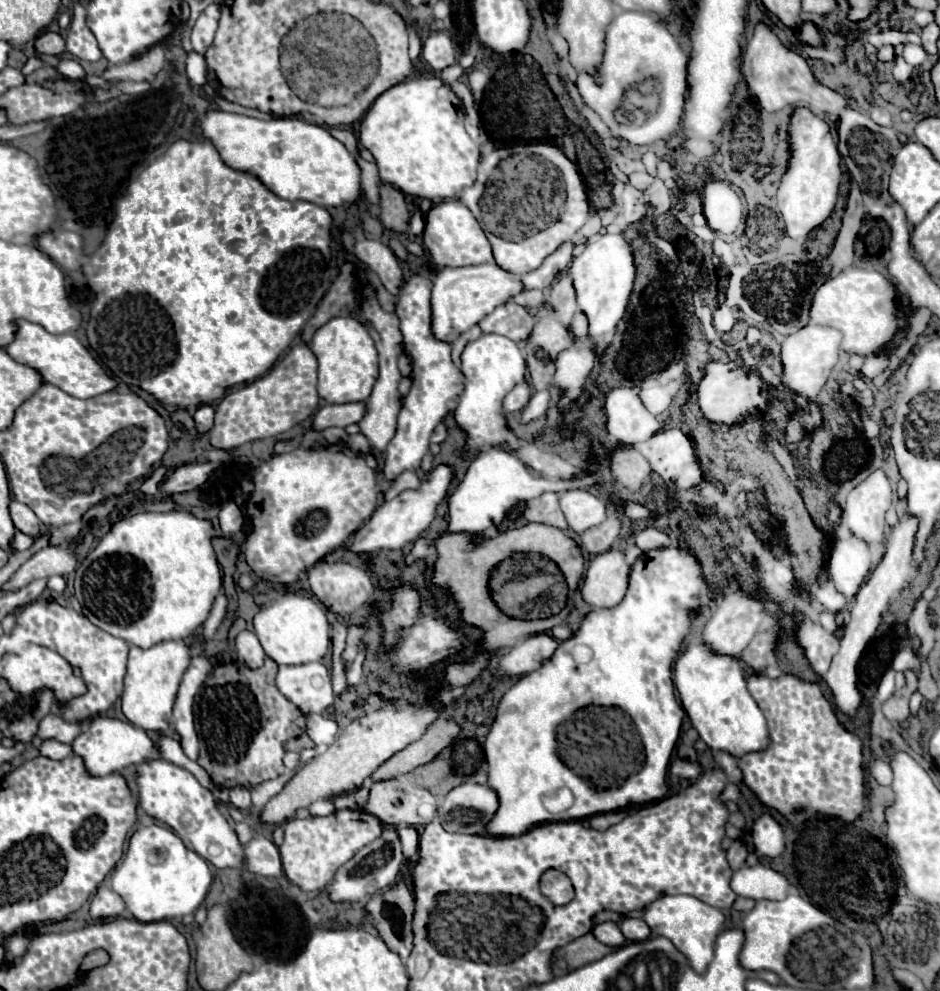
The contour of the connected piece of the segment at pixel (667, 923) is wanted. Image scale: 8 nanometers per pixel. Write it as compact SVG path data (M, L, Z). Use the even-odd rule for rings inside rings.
M679 894L679 896L663 896L655 902L651 902L647 906L643 918L625 918L621 922L621 932L629 942L647 940L651 936L651 932L657 936L669 938L675 944L675 948L687 958L689 966L693 966L693 970L697 970L701 974L701 970L705 970L705 966L713 960L715 938L721 932L723 922L725 922L725 916L719 908L713 908L693 896Z

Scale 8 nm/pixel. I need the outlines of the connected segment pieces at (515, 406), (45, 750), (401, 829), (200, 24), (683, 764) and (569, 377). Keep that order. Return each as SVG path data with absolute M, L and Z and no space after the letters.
M527 382L517 384L517 386L507 394L507 398L505 398L505 402L503 402L503 404L505 404L505 412L513 414L513 412L523 410L523 408L527 406L529 398L531 398L531 388L529 388L529 384L527 384Z
M43 740L39 754L45 756L45 758L51 758L51 760L63 760L63 758L71 756L73 752L71 752L69 744L61 744L57 740Z
M395 826L397 836L401 838L401 848L407 860L411 860L411 856L417 854L417 844L419 844L419 834L415 828L411 826Z
M209 4L197 18L193 32L191 32L191 44L195 48L195 52L205 54L205 50L211 46L215 30L217 30L217 22L219 22L219 6L217 4Z
M673 758L671 760L671 766L669 766L671 774L679 776L679 778L687 778L687 780L697 780L701 774L703 774L703 768L701 766L695 766L687 760L681 760L681 758Z
M575 314L573 318L573 330L579 342L571 344L565 352L557 358L557 372L553 378L553 386L563 390L563 396L559 400L559 410L567 410L575 406L575 398L583 392L585 380L589 372L595 366L595 354L593 346L589 342L587 334L587 318L585 314Z

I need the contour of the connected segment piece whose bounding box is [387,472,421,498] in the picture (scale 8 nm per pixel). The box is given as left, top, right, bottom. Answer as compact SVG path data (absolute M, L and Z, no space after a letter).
M405 472L403 476L399 476L394 484L387 490L387 496L391 494L393 498L397 497L404 490L419 490L419 478L413 472Z

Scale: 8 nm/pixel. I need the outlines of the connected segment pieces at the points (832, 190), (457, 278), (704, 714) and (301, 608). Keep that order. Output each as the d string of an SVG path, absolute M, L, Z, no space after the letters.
M797 106L789 118L789 166L777 190L779 212L791 238L805 240L811 230L829 218L842 177L841 154L829 132L829 124L817 118L809 108Z
M497 264L465 266L465 268L443 268L433 280L431 290L431 334L443 342L455 342L461 332L467 332L497 306L509 302L521 292L521 282Z
M703 642L689 644L675 662L673 682L693 728L711 750L721 750L733 758L741 758L743 754L761 752L769 746L765 716L749 694L745 674L735 658L711 654Z
M287 591L271 606L261 608L253 624L265 654L277 664L317 662L329 650L329 620L322 604L314 596Z

